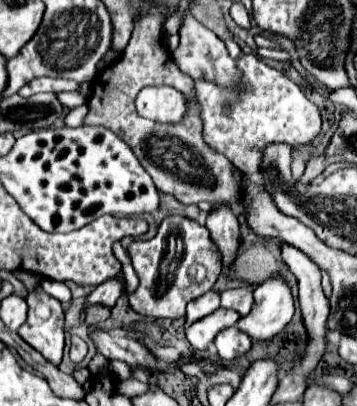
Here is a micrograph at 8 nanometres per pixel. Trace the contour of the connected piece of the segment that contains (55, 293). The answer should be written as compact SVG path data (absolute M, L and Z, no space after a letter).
M43 279L41 281L41 287L45 293L49 293L51 297L59 299L61 303L69 303L71 301L71 291L65 283L59 283L59 281L51 281L51 279Z

